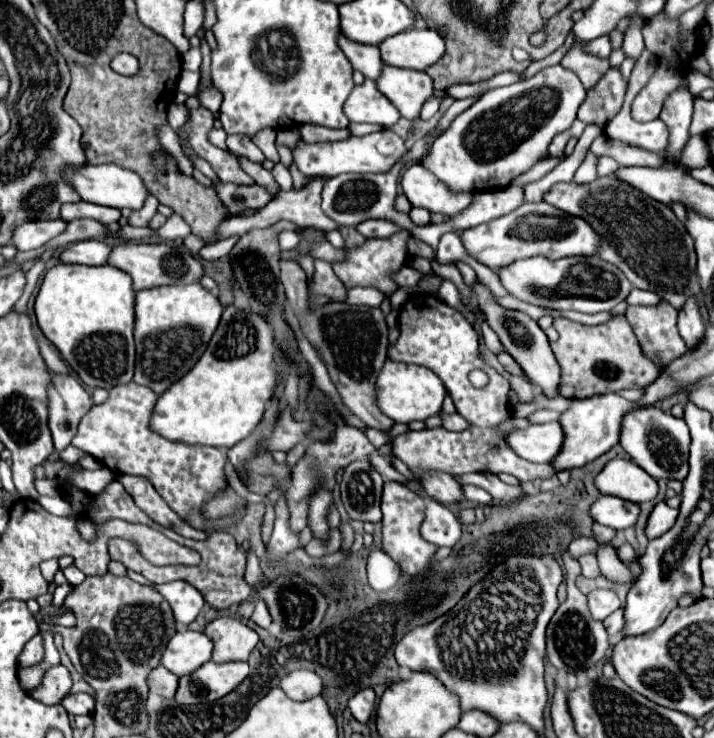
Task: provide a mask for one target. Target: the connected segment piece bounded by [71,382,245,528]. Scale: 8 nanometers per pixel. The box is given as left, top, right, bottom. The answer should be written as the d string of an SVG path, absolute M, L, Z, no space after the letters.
M135 382L115 386L109 390L107 402L93 406L87 416L83 416L79 430L73 438L73 446L87 452L95 460L103 462L109 470L117 474L133 474L147 478L161 498L187 520L193 528L217 528L231 522L237 522L245 508L240 508L225 520L205 520L201 514L203 502L213 498L225 486L225 460L227 456L219 448L173 442L153 432L149 422L153 416L157 396L151 388L139 386Z

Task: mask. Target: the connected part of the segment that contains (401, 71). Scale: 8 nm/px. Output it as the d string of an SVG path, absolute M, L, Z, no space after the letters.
M383 64L377 90L391 100L403 118L419 118L423 102L433 94L433 80L425 72Z

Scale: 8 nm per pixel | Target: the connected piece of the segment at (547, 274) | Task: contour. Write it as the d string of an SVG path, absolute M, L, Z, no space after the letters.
M533 256L515 260L509 266L495 270L495 274L499 276L501 286L517 300L543 308L577 310L585 314L611 310L615 304L623 302L631 290L631 282L623 276L623 272L597 256L565 256L559 260Z

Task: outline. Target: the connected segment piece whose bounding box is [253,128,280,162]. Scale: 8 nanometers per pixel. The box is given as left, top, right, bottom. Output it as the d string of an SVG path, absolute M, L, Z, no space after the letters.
M263 128L253 136L253 142L265 152L265 158L269 158L273 162L279 162L280 157L277 154L277 148L275 148L275 134L277 134L277 130Z

